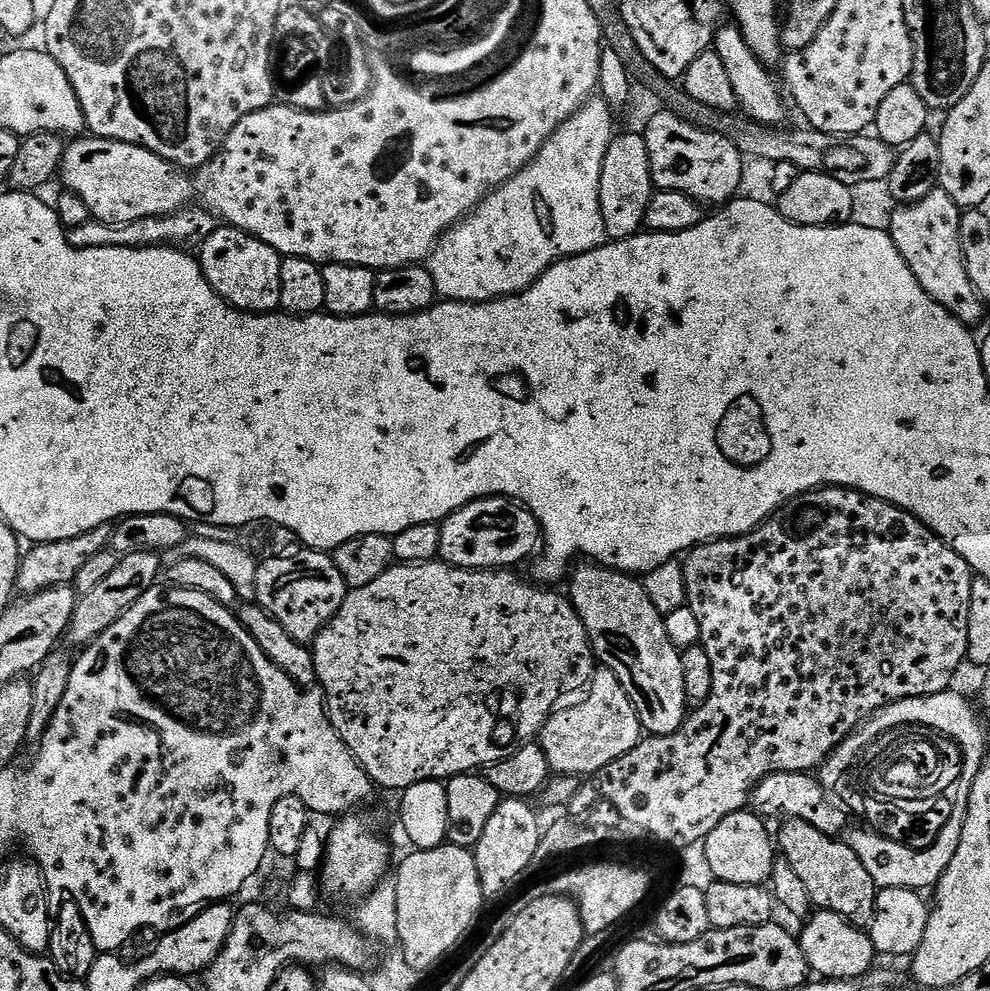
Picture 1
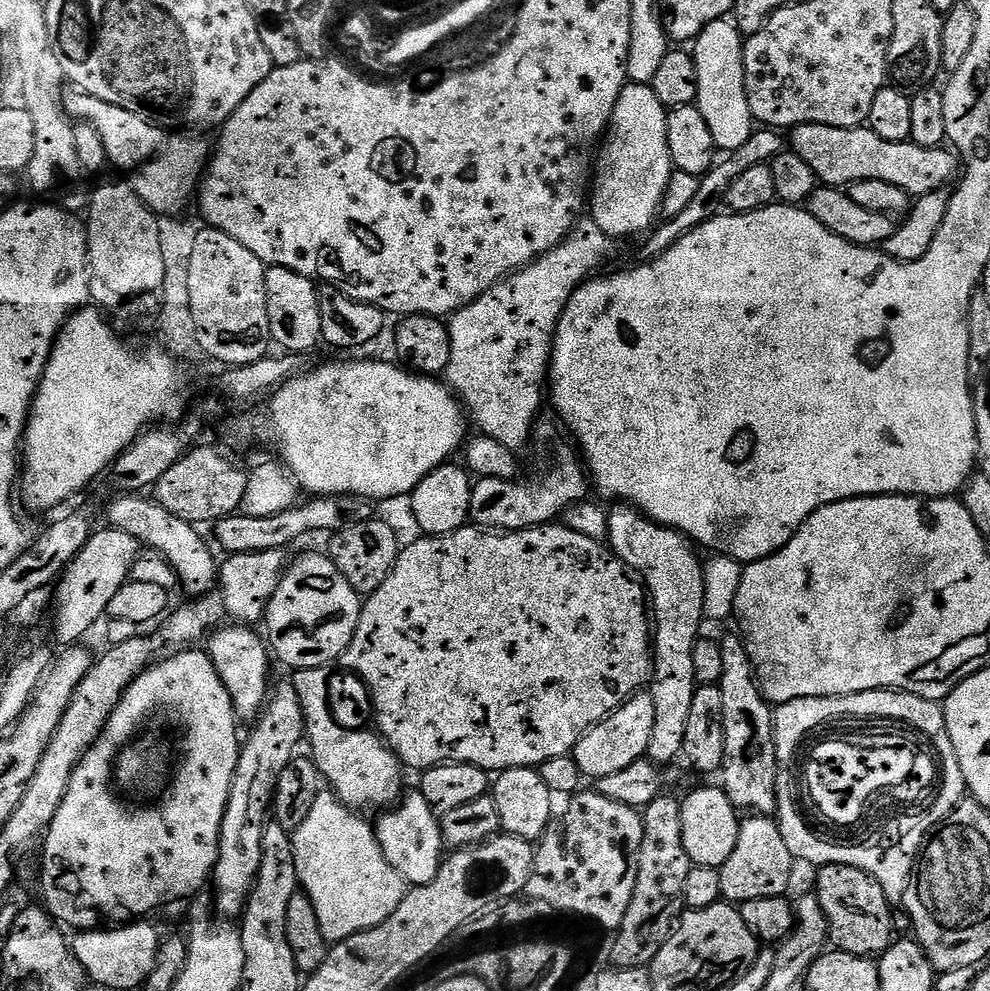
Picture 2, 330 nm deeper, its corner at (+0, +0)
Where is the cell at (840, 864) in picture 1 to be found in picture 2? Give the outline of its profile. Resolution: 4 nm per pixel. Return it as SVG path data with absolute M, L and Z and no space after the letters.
M825 864L816 876L814 894L828 919L828 935L839 951L879 958L894 942L894 908L870 874L849 864Z

